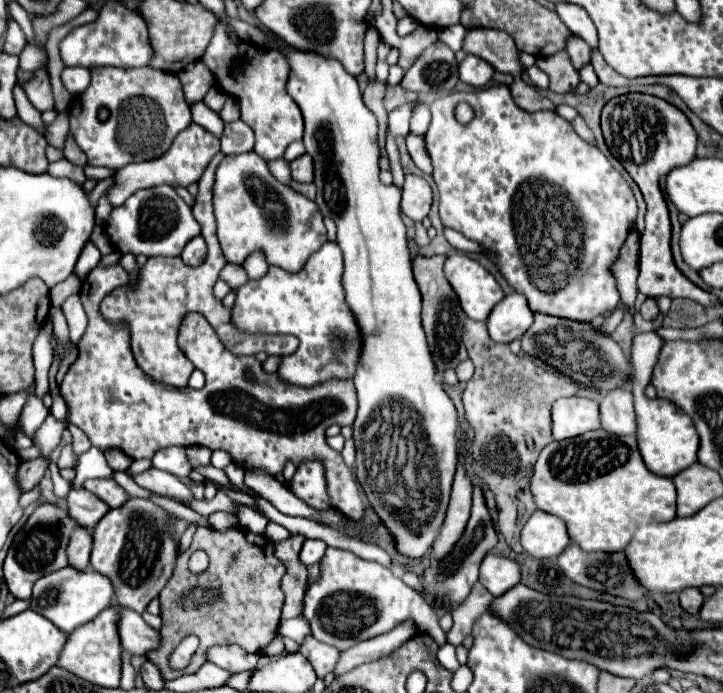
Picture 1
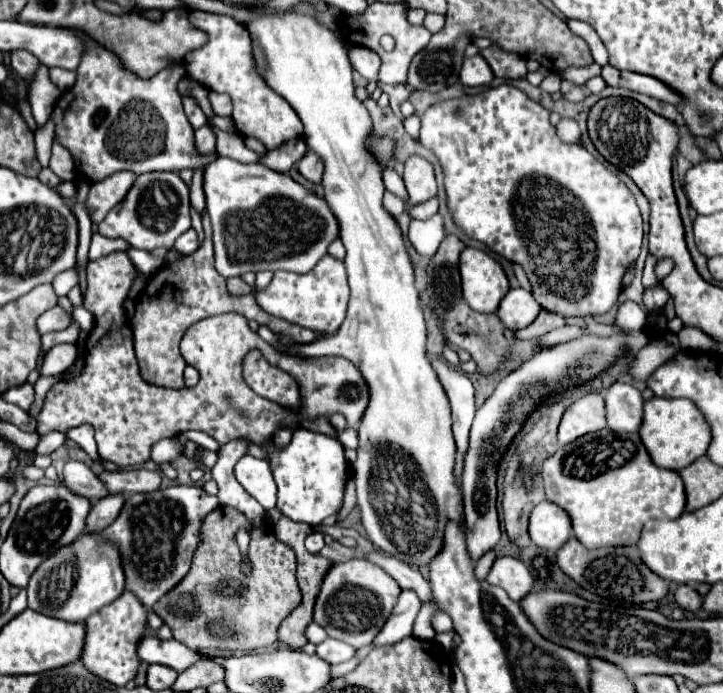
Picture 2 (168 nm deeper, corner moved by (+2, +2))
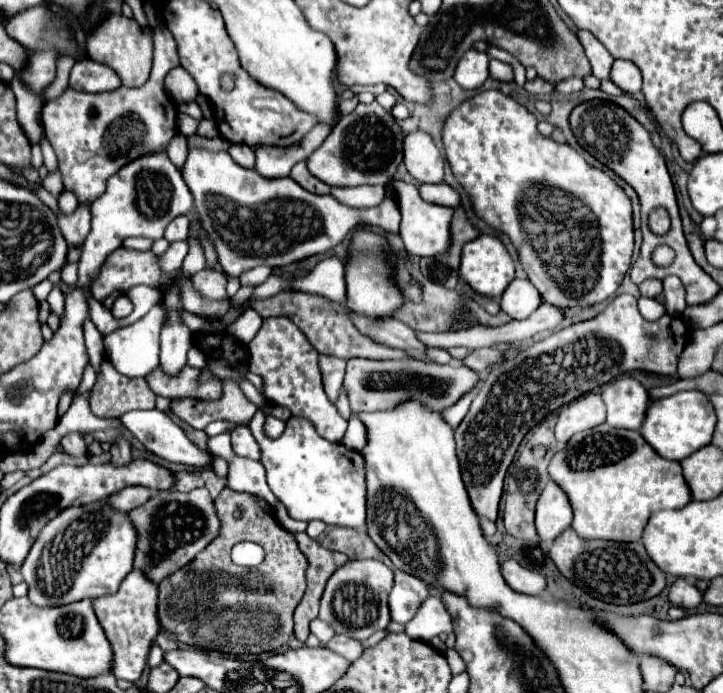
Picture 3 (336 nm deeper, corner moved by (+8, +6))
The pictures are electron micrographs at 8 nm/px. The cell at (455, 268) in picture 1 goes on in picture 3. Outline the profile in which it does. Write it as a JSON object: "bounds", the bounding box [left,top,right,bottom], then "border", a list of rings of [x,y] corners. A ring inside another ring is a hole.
{"bounds":[459,234,515,300],"border":[[[481,234],[463,246],[459,274],[475,292],[497,300],[515,278],[515,264],[499,236]]]}

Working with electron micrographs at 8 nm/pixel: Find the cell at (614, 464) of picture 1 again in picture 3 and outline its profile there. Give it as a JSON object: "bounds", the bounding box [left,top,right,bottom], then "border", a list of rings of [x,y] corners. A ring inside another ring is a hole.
{"bounds":[549,424,691,542],"border":[[[609,424],[595,426],[587,432],[575,434],[565,450],[557,452],[549,466],[549,476],[567,490],[571,500],[575,518],[573,530],[581,538],[603,538],[603,540],[617,540],[617,542],[639,542],[647,520],[653,512],[665,508],[683,508],[691,502],[691,490],[681,474],[681,464],[675,460],[667,460],[659,456],[637,430],[623,430],[611,428]]]}

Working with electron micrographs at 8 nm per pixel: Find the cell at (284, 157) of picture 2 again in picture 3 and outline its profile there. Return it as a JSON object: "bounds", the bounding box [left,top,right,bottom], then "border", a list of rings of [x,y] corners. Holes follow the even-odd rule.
{"bounds":[227,144,255,168],"border":[[[231,144],[227,152],[231,154],[231,158],[233,158],[239,166],[243,166],[243,168],[253,168],[253,166],[255,166],[255,152],[253,152],[249,146]]]}

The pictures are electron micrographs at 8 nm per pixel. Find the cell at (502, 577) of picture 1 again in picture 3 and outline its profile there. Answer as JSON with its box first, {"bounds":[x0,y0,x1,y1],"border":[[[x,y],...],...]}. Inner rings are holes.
{"bounds":[501,560,547,596],"border":[[[515,560],[503,562],[501,570],[503,570],[503,578],[507,580],[507,584],[511,588],[515,588],[517,592],[531,594],[531,596],[539,596],[545,590],[545,586],[547,586],[545,576],[541,576],[539,572],[533,572],[533,570],[523,568]]]}

